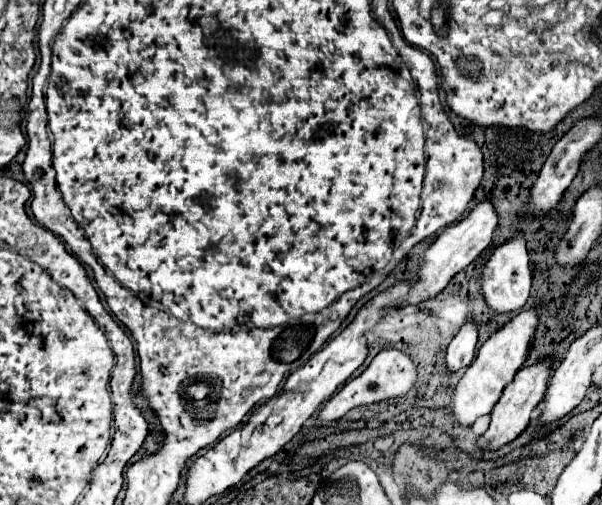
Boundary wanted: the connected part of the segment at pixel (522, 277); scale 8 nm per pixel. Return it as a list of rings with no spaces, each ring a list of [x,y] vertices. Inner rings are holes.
[[[515,231],[503,245],[499,245],[493,255],[489,257],[483,269],[483,297],[495,313],[509,313],[517,311],[529,299],[531,289],[531,271],[529,271],[529,257],[527,257],[527,241],[523,231]]]

